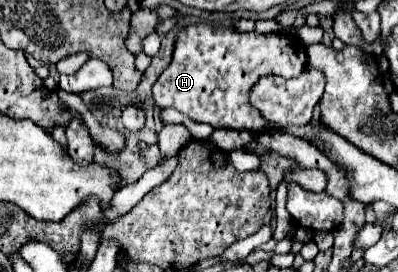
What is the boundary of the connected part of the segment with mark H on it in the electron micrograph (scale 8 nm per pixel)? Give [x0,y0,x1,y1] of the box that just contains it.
[152,25,306,129]

